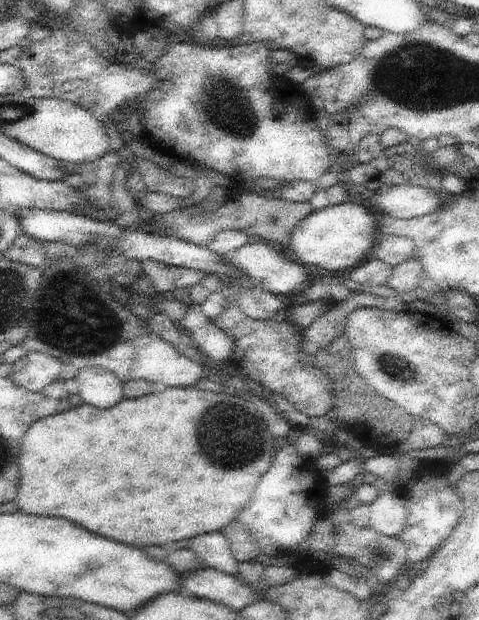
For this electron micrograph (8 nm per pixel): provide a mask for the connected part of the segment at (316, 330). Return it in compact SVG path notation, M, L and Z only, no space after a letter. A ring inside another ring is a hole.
M357 292L345 300L336 301L302 333L304 352L315 355L319 349L326 348L336 337L345 333L348 314L358 307L365 306L394 312L402 312L410 308L410 304L399 294L383 297Z

